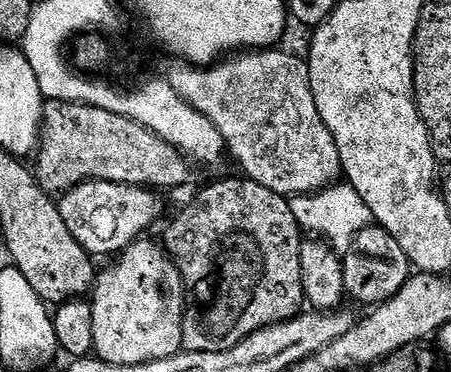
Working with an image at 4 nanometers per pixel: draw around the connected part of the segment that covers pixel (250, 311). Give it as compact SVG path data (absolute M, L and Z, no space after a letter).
M240 177L241 179L221 179L210 187L205 187L181 212L177 220L165 231L163 246L168 252L170 259L179 269L181 281L185 284L185 316L183 317L183 341L182 348L187 351L199 353L215 353L223 349L231 349L239 345L251 333L255 333L264 327L270 327L276 323L286 323L288 319L294 319L302 314L305 294L303 293L303 281L301 280L301 244L303 232L300 225L295 221L295 213L291 209L289 199L284 195L275 193L263 185L256 183L254 179Z

